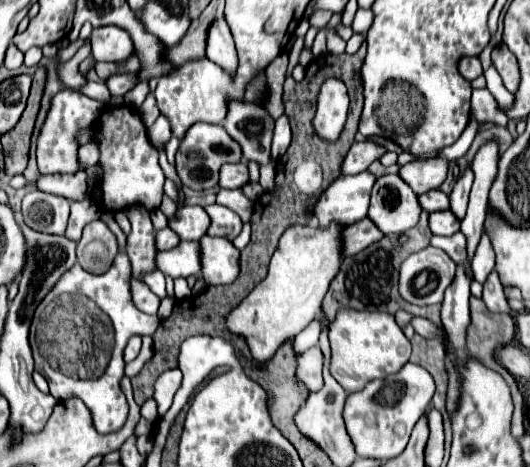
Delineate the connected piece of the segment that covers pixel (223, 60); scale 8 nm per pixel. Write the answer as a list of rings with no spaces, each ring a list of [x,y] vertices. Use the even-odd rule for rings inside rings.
[[[215,19],[211,23],[209,37],[207,37],[207,59],[217,63],[221,69],[227,69],[231,77],[235,77],[237,49],[225,19]]]

